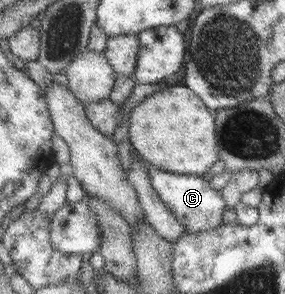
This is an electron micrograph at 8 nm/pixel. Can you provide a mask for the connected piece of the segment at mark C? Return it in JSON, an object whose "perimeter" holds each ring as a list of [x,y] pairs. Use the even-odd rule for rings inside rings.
{"perimeter":[[[152,167],[150,171],[153,187],[164,204],[175,214],[175,217],[186,226],[190,235],[198,235],[208,229],[217,229],[224,224],[224,211],[229,207],[221,195],[222,190],[216,190],[202,176],[179,175],[176,172],[163,171],[162,168]]]}

